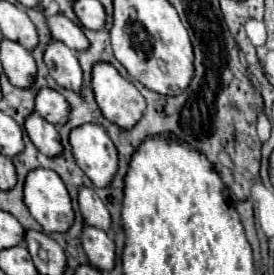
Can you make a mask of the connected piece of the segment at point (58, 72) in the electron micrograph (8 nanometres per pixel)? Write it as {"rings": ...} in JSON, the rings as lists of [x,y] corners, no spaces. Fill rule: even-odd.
{"rings":[[[52,41],[44,51],[44,63],[58,85],[72,91],[82,89],[82,69],[78,65],[76,51],[60,41]]]}

